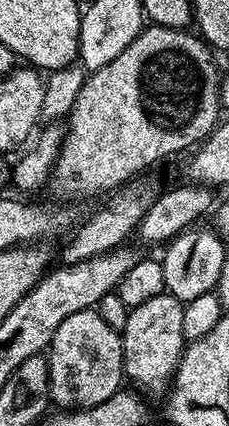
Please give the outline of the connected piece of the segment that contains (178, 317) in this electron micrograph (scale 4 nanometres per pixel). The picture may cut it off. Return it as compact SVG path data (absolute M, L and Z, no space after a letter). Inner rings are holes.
M167 293L150 297L150 301L145 301L143 305L129 310L128 320L122 332L124 378L133 388L141 392L161 391L164 393L169 390L172 377L176 374L176 366L180 364L186 346L182 333L183 312L184 304Z

